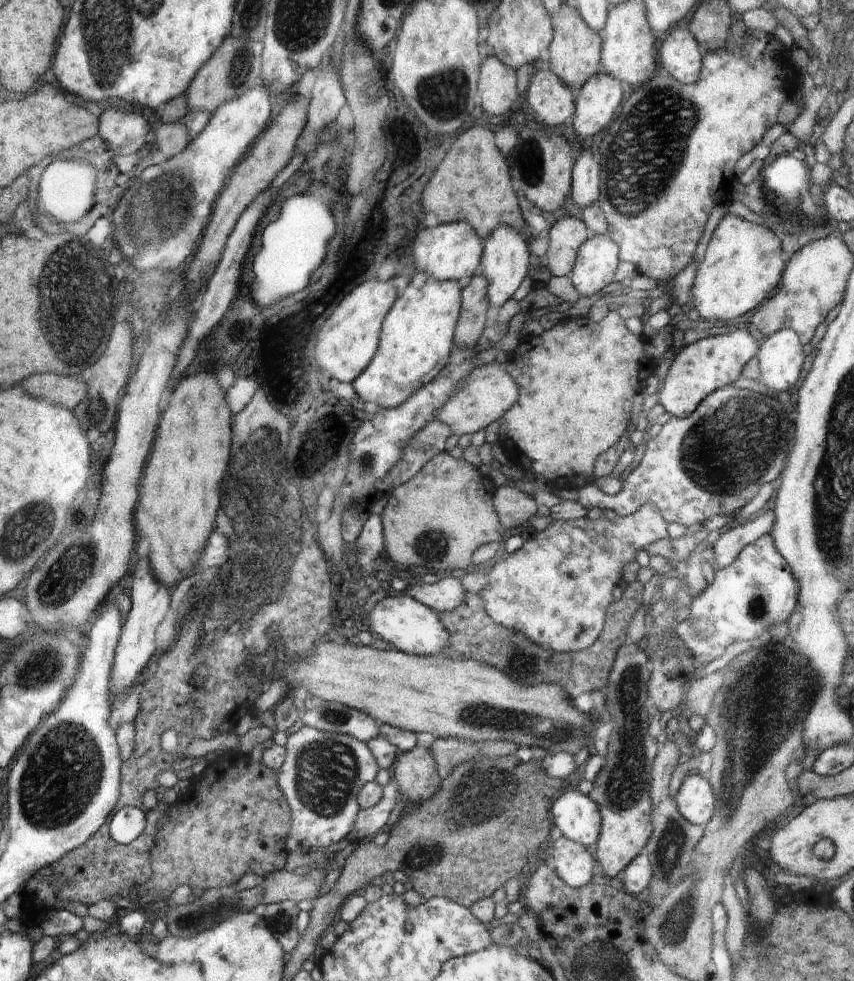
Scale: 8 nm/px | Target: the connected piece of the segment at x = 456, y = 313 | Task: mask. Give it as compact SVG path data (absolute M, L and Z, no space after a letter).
M426 272L411 274L404 294L392 306L390 313L383 322L382 337L379 339L378 351L364 370L364 378L356 378L352 387L365 402L374 402L382 409L394 409L402 406L411 398L416 390L423 389L428 382L434 381L446 369L450 362L450 348L459 322L460 314L460 284L456 280L436 280Z

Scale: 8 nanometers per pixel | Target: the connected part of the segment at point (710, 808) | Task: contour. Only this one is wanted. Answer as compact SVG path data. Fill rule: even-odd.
M699 772L689 773L684 778L673 801L677 810L692 825L705 826L715 813L713 788Z

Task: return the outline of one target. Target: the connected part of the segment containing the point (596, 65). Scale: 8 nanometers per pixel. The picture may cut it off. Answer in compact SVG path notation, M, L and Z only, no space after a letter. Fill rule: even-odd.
M563 1L561 8L552 14L555 24L555 41L549 51L550 70L557 78L563 80L575 95L596 74L602 72L600 66L600 36L584 23L577 8Z

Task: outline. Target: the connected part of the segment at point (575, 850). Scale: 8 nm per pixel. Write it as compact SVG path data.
M562 836L554 842L553 849L551 867L567 886L581 888L591 882L597 869L591 849Z

